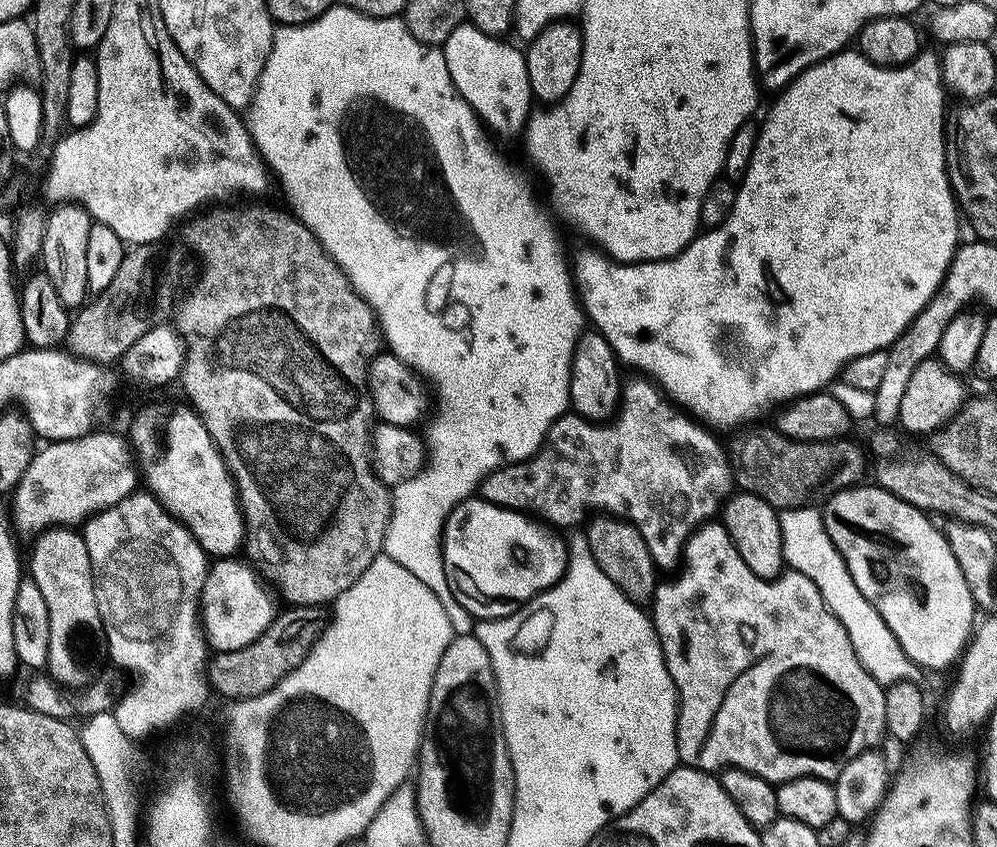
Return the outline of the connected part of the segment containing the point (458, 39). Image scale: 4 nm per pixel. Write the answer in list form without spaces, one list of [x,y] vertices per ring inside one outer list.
[[[465,22],[463,26],[461,26],[458,30],[454,30],[454,34],[450,34],[450,38],[442,45],[442,51],[444,57],[446,58],[446,66],[450,70],[450,78],[454,82],[454,86],[459,90],[460,97],[466,101],[470,107],[476,111],[476,115],[479,116],[481,124],[487,126],[493,133],[494,131],[498,132],[502,136],[516,136],[525,131],[527,127],[528,121],[530,117],[533,115],[534,107],[532,108],[532,104],[534,105],[534,97],[532,95],[531,84],[530,84],[530,74],[527,73],[527,58],[523,51],[518,50],[512,44],[507,44],[509,41],[504,38],[497,38],[495,36],[491,36],[490,34],[486,34],[482,30],[478,30],[475,28],[471,22]]]

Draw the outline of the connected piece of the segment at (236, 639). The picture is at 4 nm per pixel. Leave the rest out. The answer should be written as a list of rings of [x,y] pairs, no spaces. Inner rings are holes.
[[[217,559],[209,567],[206,586],[202,590],[202,631],[210,638],[211,647],[217,653],[240,651],[257,642],[278,617],[277,597],[270,591],[259,571],[251,563],[241,560]]]

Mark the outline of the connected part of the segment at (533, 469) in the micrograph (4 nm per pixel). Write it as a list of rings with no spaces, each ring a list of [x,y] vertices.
[[[647,378],[636,379],[640,380],[632,380],[629,384],[627,381],[627,383],[623,385],[620,407],[611,422],[599,424],[590,420],[583,420],[581,416],[575,414],[563,416],[561,420],[548,431],[548,436],[544,439],[543,446],[541,446],[539,452],[532,457],[530,462],[510,462],[504,468],[500,468],[496,472],[491,472],[478,489],[479,499],[486,501],[487,504],[493,504],[494,506],[505,508],[511,512],[531,514],[533,517],[547,522],[556,530],[560,530],[559,528],[572,528],[575,524],[580,523],[583,525],[593,513],[607,514],[617,518],[627,518],[631,524],[639,530],[642,534],[642,538],[646,538],[646,546],[650,546],[650,554],[654,558],[657,569],[664,570],[664,568],[672,568],[675,564],[677,567],[677,565],[681,563],[684,554],[684,545],[687,544],[688,539],[691,538],[698,529],[709,523],[709,521],[715,517],[712,515],[714,515],[715,512],[717,515],[717,513],[723,509],[729,497],[733,495],[734,477],[732,475],[732,466],[729,455],[726,453],[725,445],[723,448],[723,446],[712,437],[715,435],[713,435],[705,425],[697,422],[693,417],[689,416],[687,412],[681,410],[677,405],[673,404],[671,400],[667,399],[664,393],[661,392],[651,380]]]

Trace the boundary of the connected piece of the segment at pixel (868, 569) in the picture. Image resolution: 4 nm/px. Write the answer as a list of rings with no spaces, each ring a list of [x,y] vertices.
[[[865,486],[846,488],[837,491],[835,495],[831,497],[833,500],[828,504],[828,512],[825,511],[823,513],[826,530],[830,534],[834,546],[842,554],[842,558],[854,578],[854,586],[858,586],[858,590],[862,590],[862,594],[866,594],[866,602],[870,602],[870,606],[874,606],[874,610],[878,610],[878,614],[882,614],[882,622],[886,622],[886,626],[890,626],[894,638],[898,638],[902,650],[910,657],[917,669],[924,671],[925,668],[928,672],[944,672],[947,668],[955,669],[964,655],[964,649],[968,647],[974,635],[974,629],[977,627],[978,619],[976,620],[976,614],[978,615],[978,607],[974,598],[971,596],[970,588],[966,584],[966,577],[962,572],[962,567],[958,564],[958,559],[954,556],[950,542],[939,527],[936,529],[935,526],[928,521],[931,520],[929,513],[919,512],[914,506],[902,502],[902,498],[890,494],[882,487],[864,487]]]

